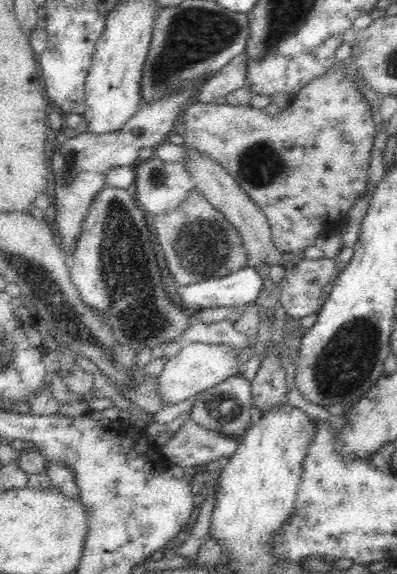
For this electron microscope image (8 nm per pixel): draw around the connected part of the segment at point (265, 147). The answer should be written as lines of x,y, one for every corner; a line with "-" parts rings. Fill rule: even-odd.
337,60
325,74
293,94
288,107
281,109
276,117
268,115
263,108
193,100
178,118
185,124
185,143
223,166
263,211
271,229
271,240
281,252
303,251
314,245
317,235
336,232
338,224
348,219
354,202
365,195
377,132
371,105
362,94
364,87
347,78
343,69
342,61

